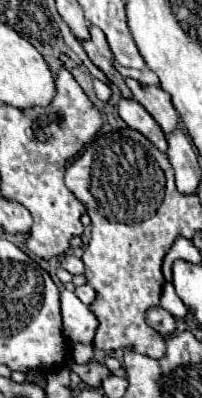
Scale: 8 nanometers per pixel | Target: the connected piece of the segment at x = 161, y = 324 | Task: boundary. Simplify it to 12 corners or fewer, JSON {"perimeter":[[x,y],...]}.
{"perimeter":[[151,308],[146,321],[161,334],[173,334],[177,320],[163,308]]}

